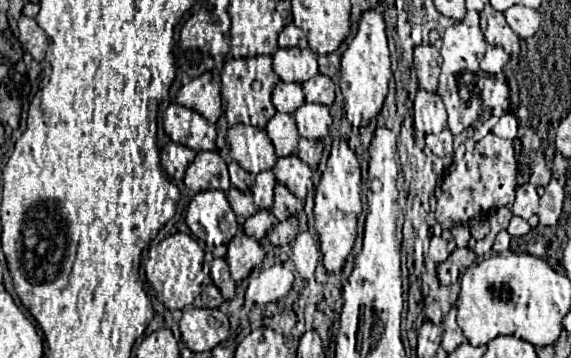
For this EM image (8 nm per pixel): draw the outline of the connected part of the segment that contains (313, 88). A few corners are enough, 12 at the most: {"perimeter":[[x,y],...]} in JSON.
{"perimeter":[[326,75],[302,83],[308,103],[334,103],[334,83]]}

